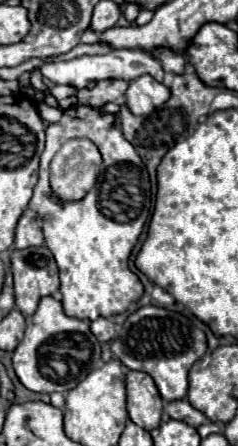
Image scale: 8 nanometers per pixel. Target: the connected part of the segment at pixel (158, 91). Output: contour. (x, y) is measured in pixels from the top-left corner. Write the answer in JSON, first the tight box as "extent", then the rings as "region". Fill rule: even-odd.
{"extent":[125,75,169,115],"region":[[[143,75],[129,83],[125,103],[133,115],[147,115],[151,113],[151,109],[163,105],[167,97],[169,93],[163,83],[155,81],[151,75]]]}

